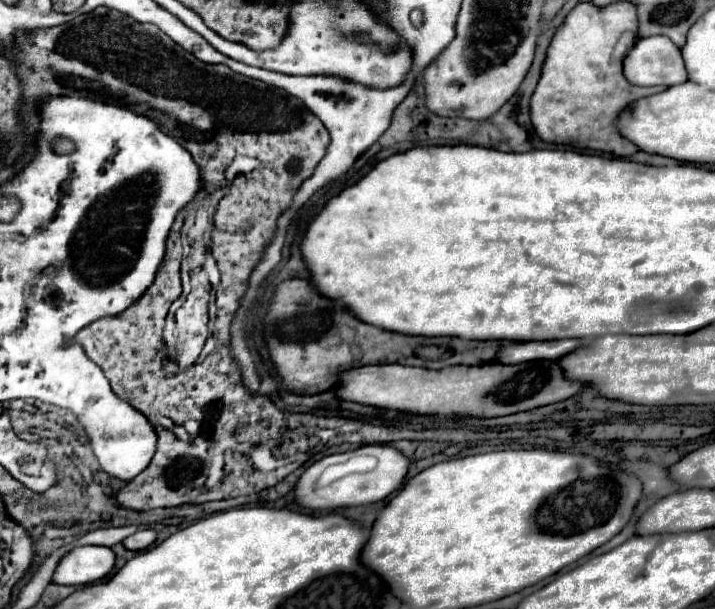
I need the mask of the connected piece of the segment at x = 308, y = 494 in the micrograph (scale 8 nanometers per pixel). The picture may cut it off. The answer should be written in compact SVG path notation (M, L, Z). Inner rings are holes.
M365 445L365 447L359 447L355 451L347 451L347 453L339 453L339 455L327 455L319 461L315 461L309 469L303 471L303 475L297 479L295 483L295 503L299 507L305 507L305 509L311 509L311 511L335 511L335 509L345 509L345 507L359 507L359 505L369 505L369 503L375 503L375 501L381 501L385 499L387 495L391 495L403 481L403 477L407 475L407 469L409 469L409 459L393 449L393 447L387 447L387 445ZM353 455L371 455L377 459L377 467L371 471L371 473L365 473L365 475L349 475L349 477L343 477L327 487L321 487L321 489L313 489L313 483L317 481L317 477L321 475L321 471L333 463L339 463L339 457L353 457Z

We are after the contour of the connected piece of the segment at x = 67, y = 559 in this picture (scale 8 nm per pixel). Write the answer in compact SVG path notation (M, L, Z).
M75 547L57 565L53 583L57 585L89 585L111 573L115 555L105 547Z

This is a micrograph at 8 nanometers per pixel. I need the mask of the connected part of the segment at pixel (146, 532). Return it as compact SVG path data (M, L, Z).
M141 529L129 537L125 537L123 547L129 551L143 551L155 543L155 531L153 529Z

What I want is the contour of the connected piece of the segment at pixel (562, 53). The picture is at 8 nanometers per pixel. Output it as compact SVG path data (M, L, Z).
M579 3L569 11L563 25L551 37L541 67L541 79L529 103L531 123L539 139L595 149L615 157L629 157L637 151L633 143L617 133L613 123L629 103L657 91L633 91L637 85L629 85L621 73L623 57L615 57L611 65L611 51L625 31L637 31L637 13L629 3L613 3L603 9L597 9L591 3Z

